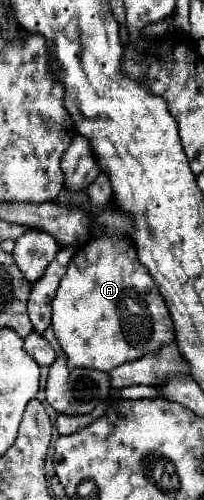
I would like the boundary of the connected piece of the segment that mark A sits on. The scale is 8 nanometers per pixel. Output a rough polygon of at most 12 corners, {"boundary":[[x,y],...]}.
{"boundary":[[128,238],[70,260],[52,330],[70,370],[110,372],[174,342]]}

